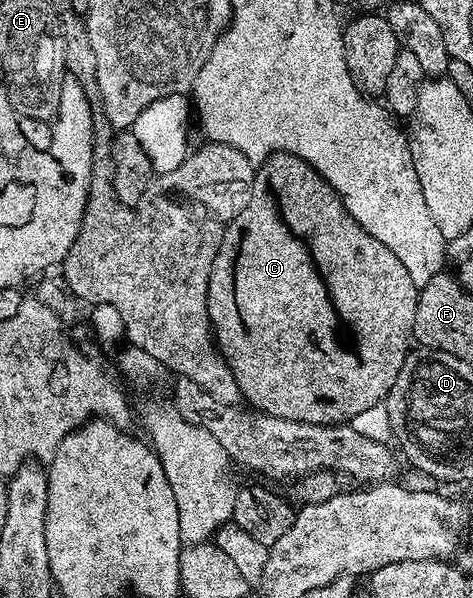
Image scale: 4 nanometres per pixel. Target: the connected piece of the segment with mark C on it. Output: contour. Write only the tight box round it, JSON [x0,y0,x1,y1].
[208,177,372,426]

